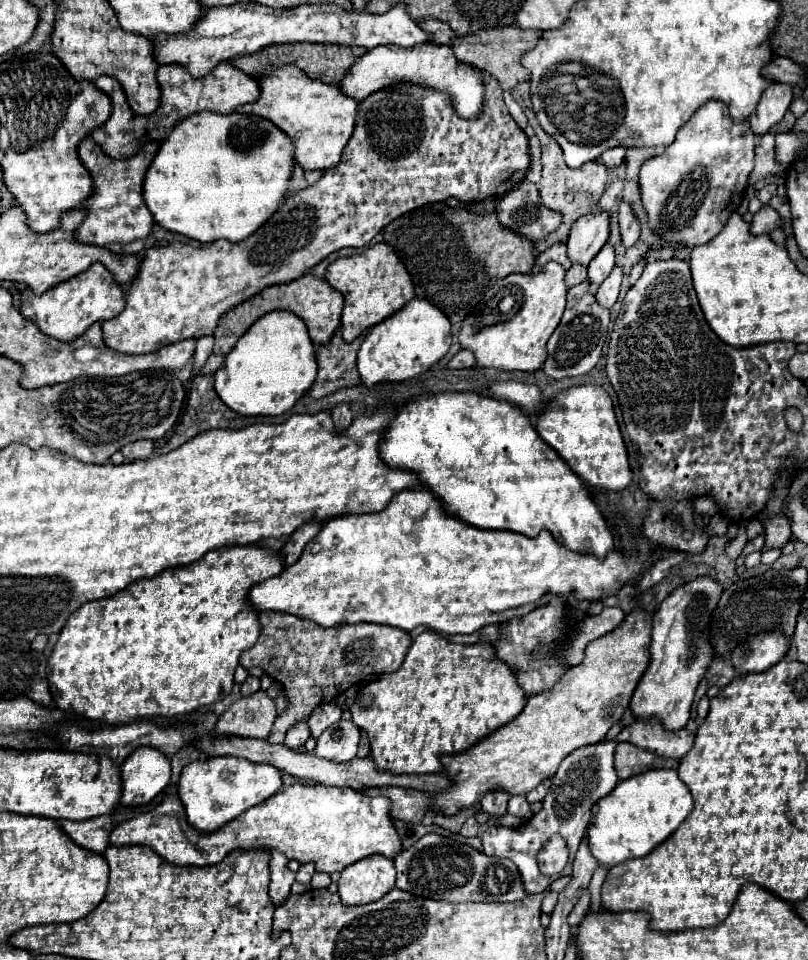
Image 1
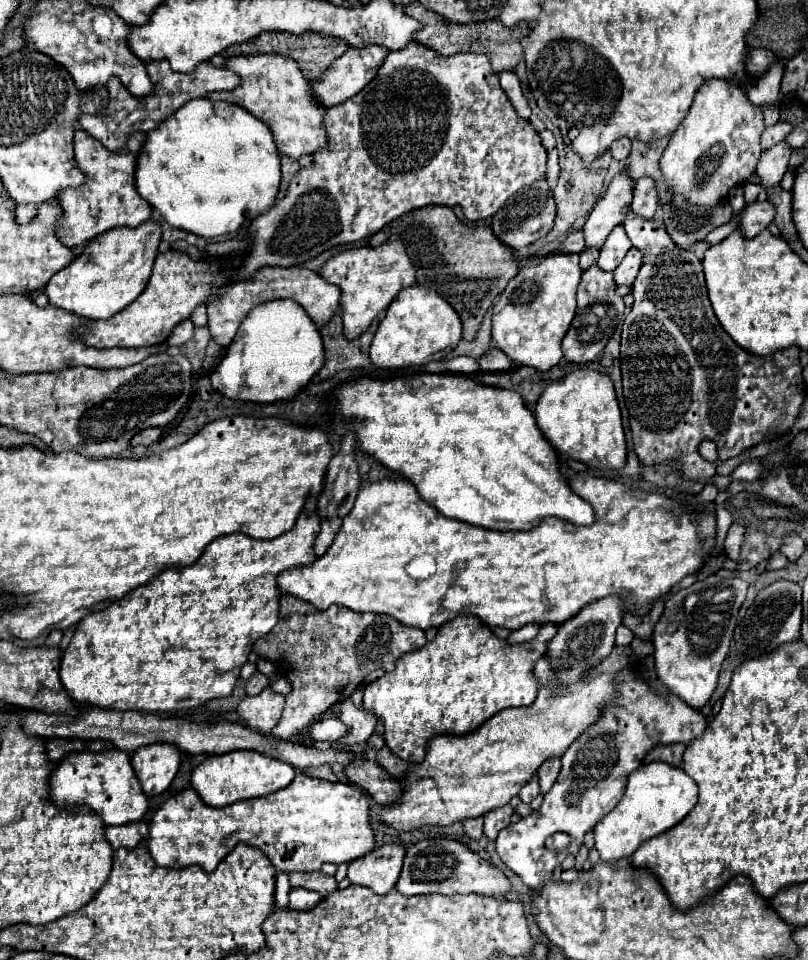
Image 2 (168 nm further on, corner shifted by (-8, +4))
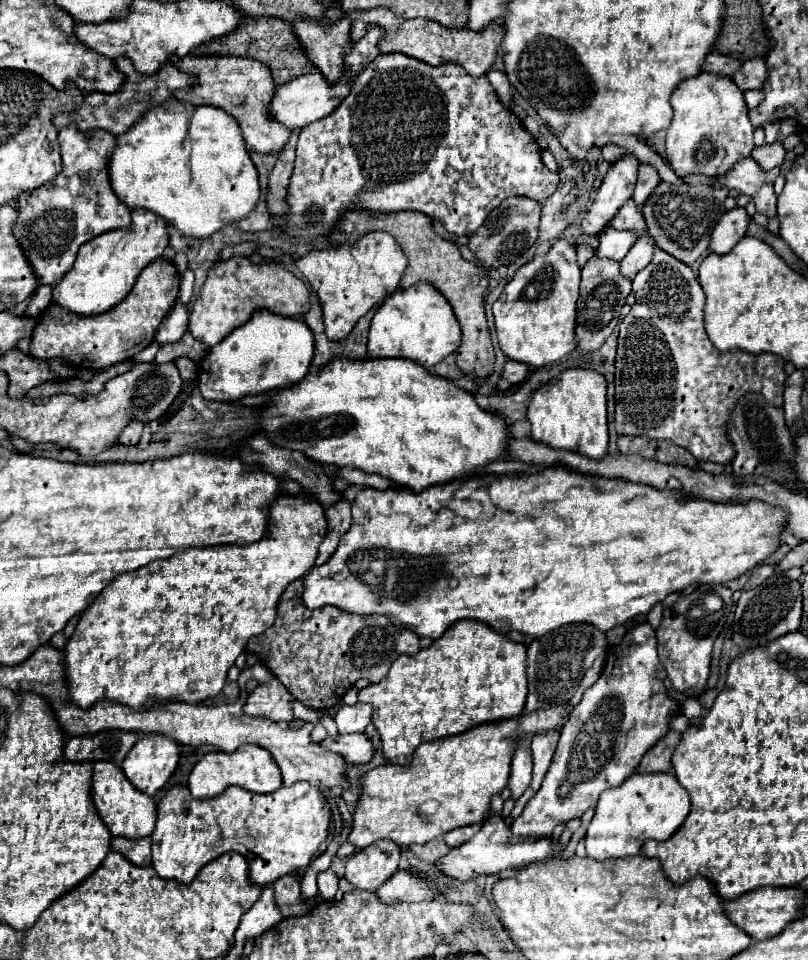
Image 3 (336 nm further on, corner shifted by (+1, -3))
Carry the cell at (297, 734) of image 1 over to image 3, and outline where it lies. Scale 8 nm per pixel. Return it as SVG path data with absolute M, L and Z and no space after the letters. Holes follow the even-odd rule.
M346 734L346 736L334 736L334 738L324 738L320 742L324 750L338 752L344 756L348 764L364 764L374 756L372 742L366 734Z

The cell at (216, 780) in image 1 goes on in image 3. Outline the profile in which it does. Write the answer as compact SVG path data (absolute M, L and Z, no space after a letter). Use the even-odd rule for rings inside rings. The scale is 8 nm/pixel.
M248 744L232 754L210 752L192 768L192 772L188 776L188 788L190 788L192 796L198 800L220 796L230 786L238 786L238 788L244 788L244 790L256 792L256 794L270 794L270 792L276 792L278 788L282 788L282 776L280 776L276 762L270 756L270 752L256 744Z

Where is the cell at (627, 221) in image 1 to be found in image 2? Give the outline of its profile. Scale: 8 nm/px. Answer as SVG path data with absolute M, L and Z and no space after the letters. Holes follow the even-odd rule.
M641 177L635 185L631 211L637 213L639 217L653 219L657 205L659 205L659 197L657 197L657 189L655 189L655 181L651 177Z

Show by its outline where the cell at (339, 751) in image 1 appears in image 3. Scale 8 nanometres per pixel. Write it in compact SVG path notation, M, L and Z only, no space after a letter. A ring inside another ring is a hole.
M354 704L354 706L340 706L340 710L334 714L336 726L340 734L350 732L364 732L366 726L372 722L372 706L370 704Z

